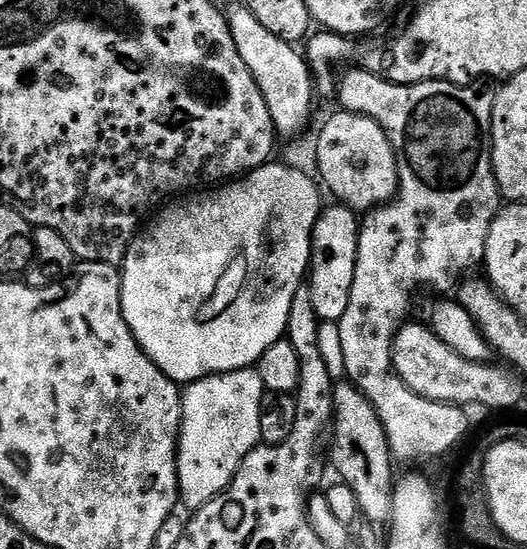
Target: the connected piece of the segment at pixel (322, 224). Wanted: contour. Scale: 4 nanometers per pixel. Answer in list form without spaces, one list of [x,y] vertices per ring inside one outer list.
[[[331,204],[332,206],[325,205],[320,212],[319,220],[314,224],[312,229],[312,261],[310,263],[310,282],[312,278],[312,286],[307,289],[308,294],[312,297],[314,304],[314,312],[319,316],[321,323],[323,322],[336,322],[342,320],[342,316],[346,316],[346,304],[350,304],[350,288],[354,288],[354,268],[358,268],[358,242],[360,236],[361,219],[358,217],[357,211],[352,210],[350,207],[343,204]]]

